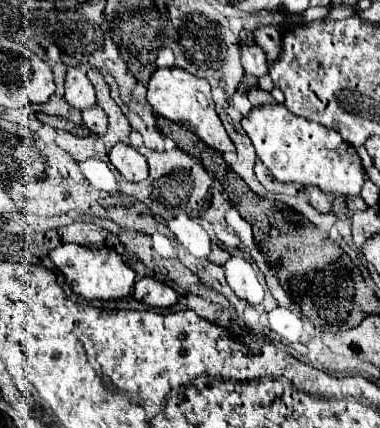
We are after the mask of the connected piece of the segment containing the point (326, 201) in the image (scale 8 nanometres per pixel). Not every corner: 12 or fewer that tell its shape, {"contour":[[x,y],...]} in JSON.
{"contour":[[305,188],[311,206],[329,212],[333,198],[319,188]]}

